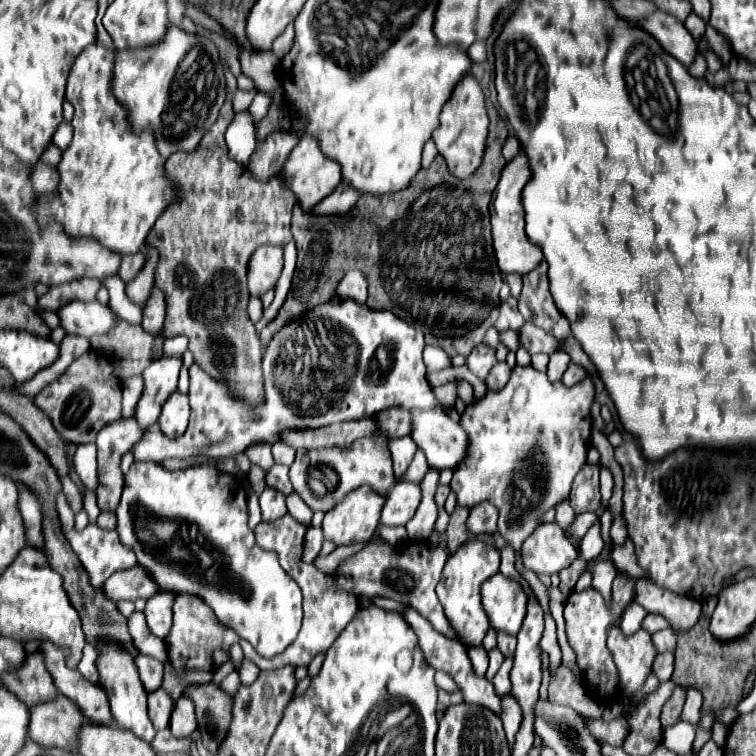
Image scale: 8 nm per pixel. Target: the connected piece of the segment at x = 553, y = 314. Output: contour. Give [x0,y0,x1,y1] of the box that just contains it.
[518,261,570,339]

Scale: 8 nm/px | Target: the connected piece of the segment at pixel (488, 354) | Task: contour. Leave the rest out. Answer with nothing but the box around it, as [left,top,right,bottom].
[468,345,496,379]

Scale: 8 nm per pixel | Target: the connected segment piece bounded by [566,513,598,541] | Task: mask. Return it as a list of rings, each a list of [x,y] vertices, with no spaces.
[[[580,513],[580,515],[576,515],[574,523],[572,523],[572,525],[570,525],[570,529],[566,531],[568,541],[582,539],[582,537],[584,537],[584,533],[592,527],[592,523],[594,523],[596,519],[598,519],[598,517],[596,517],[594,513]]]

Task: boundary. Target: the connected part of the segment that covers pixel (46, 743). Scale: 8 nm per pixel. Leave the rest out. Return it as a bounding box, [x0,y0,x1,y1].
[28,695,82,751]

